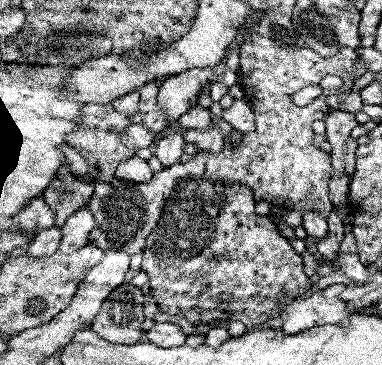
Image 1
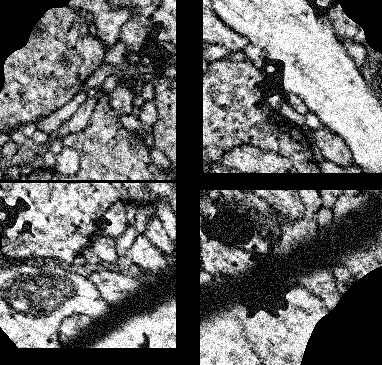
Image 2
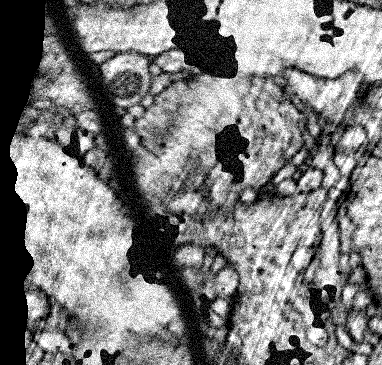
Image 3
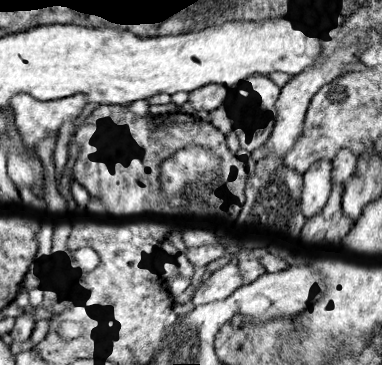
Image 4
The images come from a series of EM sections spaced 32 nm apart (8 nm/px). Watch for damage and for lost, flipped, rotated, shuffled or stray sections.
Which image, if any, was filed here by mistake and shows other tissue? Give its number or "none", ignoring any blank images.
none

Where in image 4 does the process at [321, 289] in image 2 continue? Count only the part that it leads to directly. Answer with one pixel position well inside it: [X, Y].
[370, 176]

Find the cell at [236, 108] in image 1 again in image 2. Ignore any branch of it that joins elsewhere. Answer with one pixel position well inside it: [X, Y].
[116, 221]

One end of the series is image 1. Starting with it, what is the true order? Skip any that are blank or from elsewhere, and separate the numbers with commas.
1, 3, 4, 2

